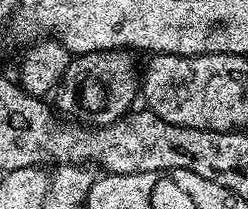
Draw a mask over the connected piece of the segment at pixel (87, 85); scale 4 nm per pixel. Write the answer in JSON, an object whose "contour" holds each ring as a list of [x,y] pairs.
{"contour":[[[103,50],[89,54],[77,54],[72,59],[66,76],[54,91],[54,106],[61,115],[76,116],[81,110],[88,114],[92,126],[105,126],[117,122],[133,109],[132,101],[138,98],[138,66],[127,50]]]}

